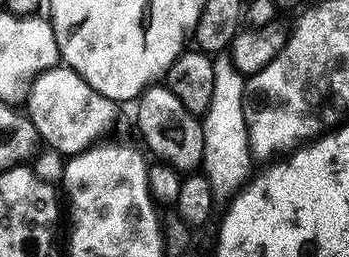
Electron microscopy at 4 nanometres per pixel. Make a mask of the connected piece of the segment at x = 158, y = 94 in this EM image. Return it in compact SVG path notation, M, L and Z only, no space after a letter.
M152 85L139 96L139 108L135 111L135 123L139 126L139 135L143 138L142 146L152 151L154 158L167 164L178 173L195 173L203 166L203 124L200 116L189 113L181 101L166 85Z

